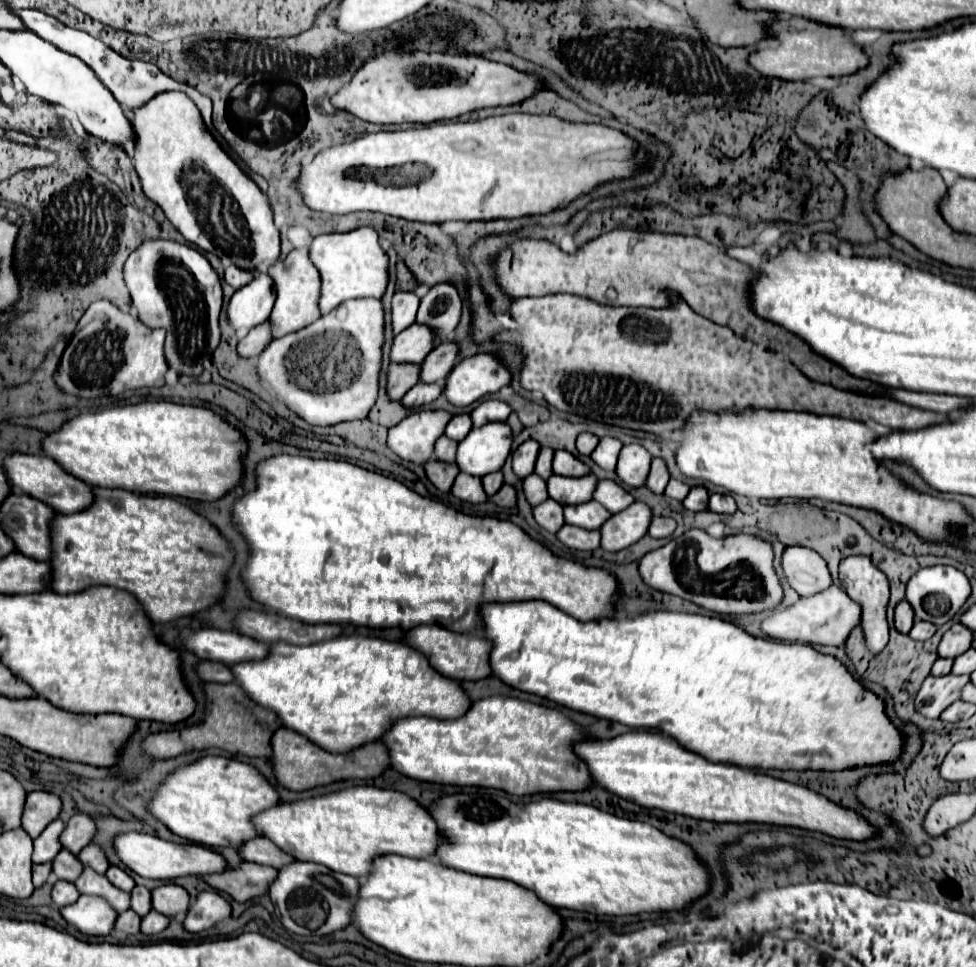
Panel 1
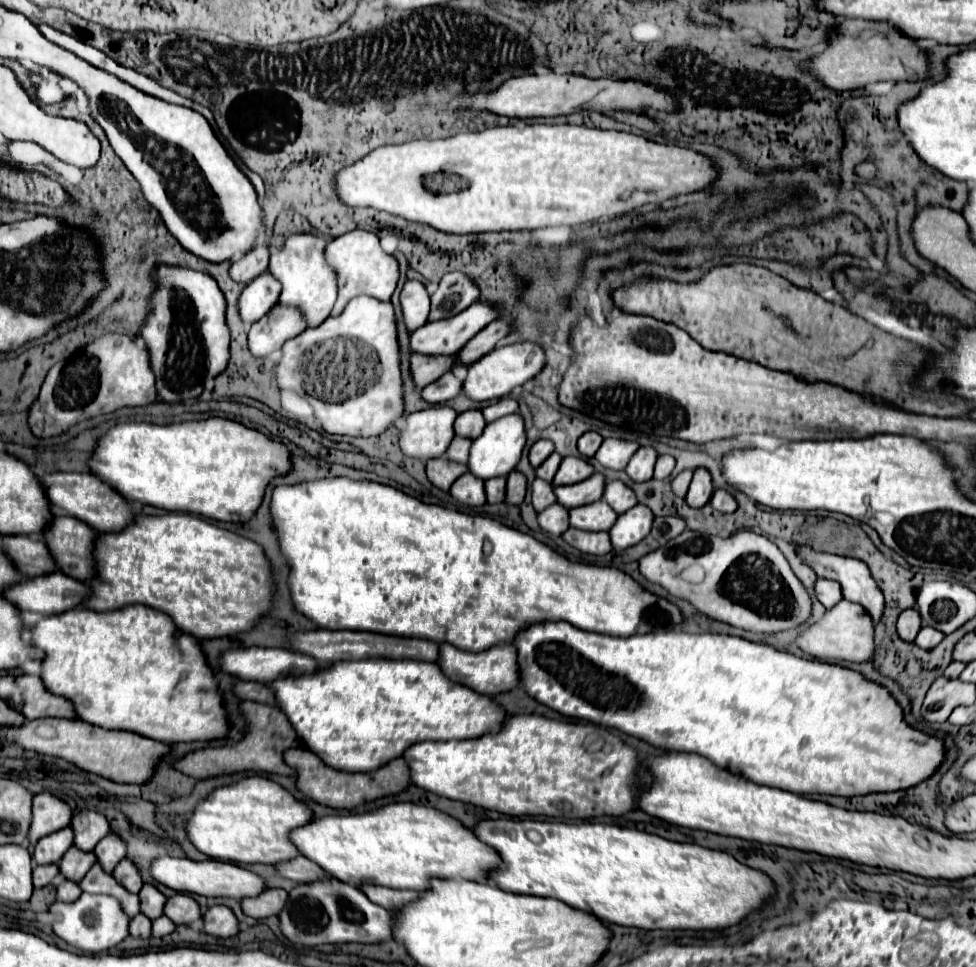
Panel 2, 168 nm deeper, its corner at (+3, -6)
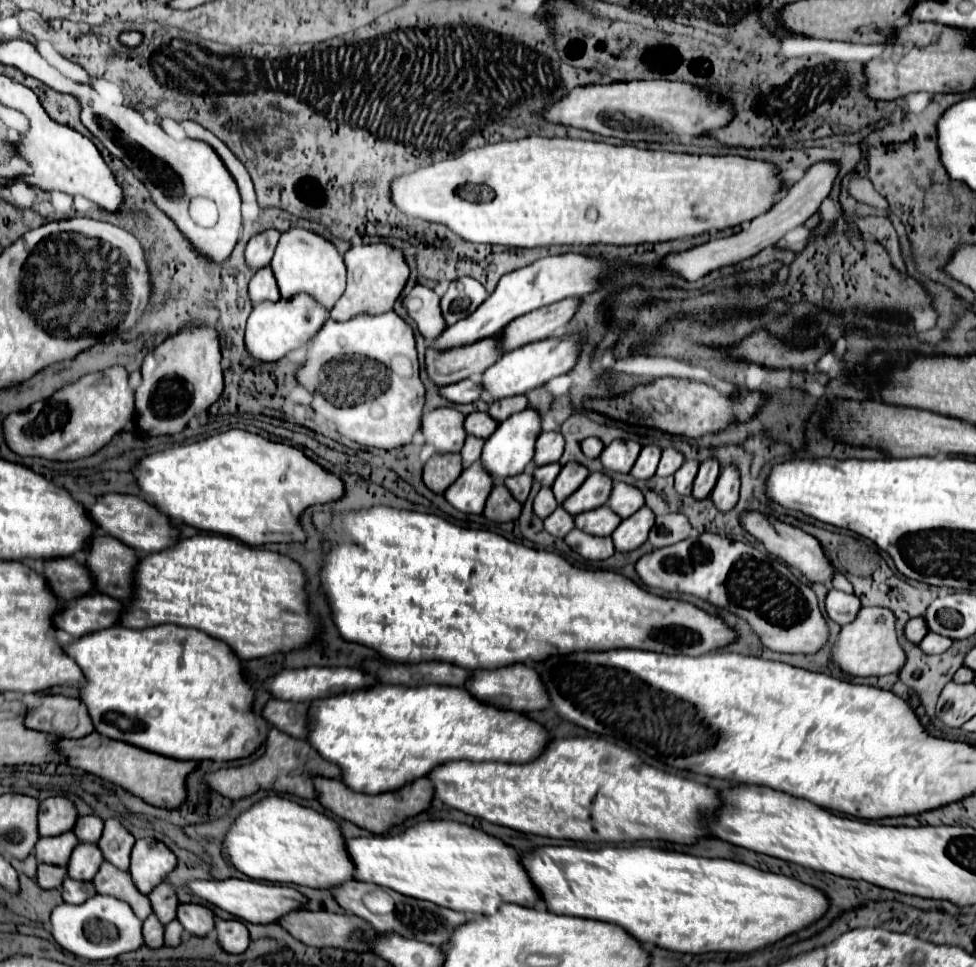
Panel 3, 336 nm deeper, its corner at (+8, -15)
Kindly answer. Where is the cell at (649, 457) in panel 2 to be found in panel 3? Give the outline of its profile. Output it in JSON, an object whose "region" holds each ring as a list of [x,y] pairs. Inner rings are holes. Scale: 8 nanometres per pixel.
{"region":[[[645,445],[631,469],[631,475],[635,479],[649,479],[651,475],[655,475],[659,457],[661,457],[661,449],[657,445]]]}

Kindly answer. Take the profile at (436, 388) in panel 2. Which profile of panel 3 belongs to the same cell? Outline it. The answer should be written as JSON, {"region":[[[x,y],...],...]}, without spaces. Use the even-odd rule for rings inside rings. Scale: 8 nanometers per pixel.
{"region":[[[467,379],[467,381],[459,381],[459,383],[443,387],[441,393],[443,393],[443,397],[447,397],[453,403],[473,403],[481,397],[483,387],[481,387],[481,383]]]}

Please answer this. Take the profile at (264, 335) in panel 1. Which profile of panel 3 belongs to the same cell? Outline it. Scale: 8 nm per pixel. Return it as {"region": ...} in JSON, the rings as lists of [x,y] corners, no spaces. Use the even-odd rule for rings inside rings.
{"region":[[[295,295],[293,299],[279,299],[277,303],[259,303],[247,319],[245,343],[253,357],[261,361],[279,361],[289,351],[309,343],[327,321],[327,311],[311,299],[311,295]]]}

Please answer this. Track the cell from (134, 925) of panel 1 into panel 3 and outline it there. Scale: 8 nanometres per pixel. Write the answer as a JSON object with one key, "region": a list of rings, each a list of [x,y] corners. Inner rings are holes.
{"region":[[[149,915],[145,919],[143,937],[147,947],[163,947],[163,923],[159,923],[157,915]]]}

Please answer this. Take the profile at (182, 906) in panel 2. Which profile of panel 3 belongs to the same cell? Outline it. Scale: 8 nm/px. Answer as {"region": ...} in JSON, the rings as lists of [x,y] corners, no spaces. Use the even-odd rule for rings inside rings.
{"region":[[[197,903],[179,905],[177,919],[193,935],[207,935],[215,929],[215,915],[205,905],[197,905]]]}

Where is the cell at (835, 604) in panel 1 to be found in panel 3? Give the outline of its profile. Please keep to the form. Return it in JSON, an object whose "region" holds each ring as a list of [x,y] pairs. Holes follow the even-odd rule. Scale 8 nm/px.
{"region":[[[863,607],[857,619],[841,629],[837,647],[833,649],[833,659],[841,665],[843,671],[859,677],[883,677],[891,673],[899,673],[899,667],[907,661],[903,647],[897,641],[895,633],[895,615],[885,607]]]}

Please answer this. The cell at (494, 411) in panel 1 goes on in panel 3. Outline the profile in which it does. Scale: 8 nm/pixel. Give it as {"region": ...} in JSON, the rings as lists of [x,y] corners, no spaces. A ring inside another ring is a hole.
{"region":[[[515,395],[515,397],[507,397],[507,399],[497,399],[489,407],[489,415],[501,423],[507,417],[523,411],[525,407],[527,407],[527,397],[525,395]]]}

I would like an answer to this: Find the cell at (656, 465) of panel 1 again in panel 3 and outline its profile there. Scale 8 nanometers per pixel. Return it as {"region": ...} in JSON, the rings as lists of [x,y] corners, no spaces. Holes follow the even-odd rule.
{"region":[[[673,447],[663,449],[663,455],[661,455],[661,461],[659,461],[659,467],[657,467],[657,475],[659,477],[673,475],[683,465],[683,461],[685,461],[685,457],[683,457],[681,451],[677,451]]]}

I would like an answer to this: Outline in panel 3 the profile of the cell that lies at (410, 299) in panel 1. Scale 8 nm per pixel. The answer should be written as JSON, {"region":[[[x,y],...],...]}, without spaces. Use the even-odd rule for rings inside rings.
{"region":[[[415,285],[413,291],[403,299],[409,317],[417,323],[427,341],[439,337],[439,333],[447,329],[447,323],[443,323],[443,315],[439,311],[439,301],[439,295],[423,285]]]}

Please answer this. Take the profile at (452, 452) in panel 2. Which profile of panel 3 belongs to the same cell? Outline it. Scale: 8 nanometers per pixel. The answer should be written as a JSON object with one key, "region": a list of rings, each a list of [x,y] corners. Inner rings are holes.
{"region":[[[469,435],[463,449],[461,449],[461,457],[463,457],[463,467],[467,469],[471,463],[475,463],[483,451],[483,439],[475,437],[475,435]]]}

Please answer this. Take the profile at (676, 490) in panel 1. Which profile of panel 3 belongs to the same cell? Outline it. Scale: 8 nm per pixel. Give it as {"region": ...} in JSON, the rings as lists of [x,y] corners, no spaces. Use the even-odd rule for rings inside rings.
{"region":[[[685,461],[677,471],[675,471],[675,489],[677,493],[681,495],[691,495],[691,489],[693,489],[693,479],[697,475],[697,469],[699,469],[699,461]]]}

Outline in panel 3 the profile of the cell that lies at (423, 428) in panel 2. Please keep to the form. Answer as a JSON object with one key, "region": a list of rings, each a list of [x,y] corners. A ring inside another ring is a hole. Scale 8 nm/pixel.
{"region":[[[433,409],[423,415],[421,433],[425,435],[427,443],[435,445],[437,451],[459,453],[467,437],[467,433],[463,431],[463,419],[465,415],[457,409]]]}

